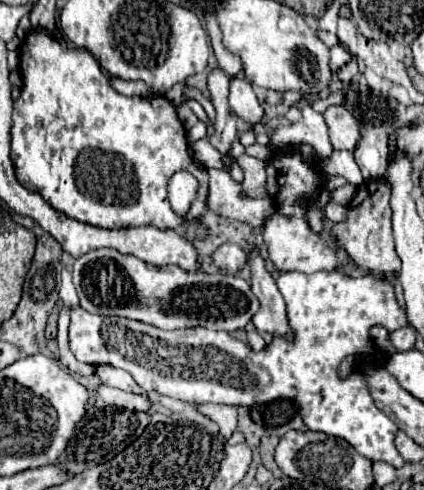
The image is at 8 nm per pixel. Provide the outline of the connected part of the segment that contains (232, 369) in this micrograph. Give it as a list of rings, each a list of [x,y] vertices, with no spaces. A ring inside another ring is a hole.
[[[294,271],[294,273],[282,273],[280,279],[276,281],[276,285],[278,285],[278,289],[280,289],[280,293],[282,293],[282,297],[284,297],[284,301],[286,301],[288,325],[290,325],[290,329],[294,329],[294,337],[292,337],[292,341],[288,341],[288,339],[282,337],[282,335],[272,335],[272,343],[266,345],[266,347],[264,347],[262,351],[258,351],[258,353],[256,353],[254,349],[250,349],[246,343],[242,343],[242,341],[238,341],[236,337],[232,337],[230,333],[226,333],[226,331],[212,331],[212,329],[206,329],[206,327],[182,327],[182,329],[174,329],[174,331],[162,331],[162,329],[150,327],[150,325],[146,325],[146,323],[142,323],[142,321],[132,321],[132,319],[122,319],[122,317],[92,315],[92,313],[88,313],[88,311],[84,311],[84,309],[80,309],[80,307],[72,311],[72,319],[70,319],[70,333],[68,333],[68,335],[70,335],[70,351],[72,351],[74,357],[76,357],[78,361],[82,361],[82,363],[90,363],[90,365],[94,365],[94,367],[96,367],[98,363],[110,363],[112,367],[118,367],[118,369],[128,371],[128,373],[134,377],[134,381],[136,381],[146,393],[148,393],[148,391],[156,391],[156,393],[160,393],[160,395],[168,395],[168,397],[174,397],[174,399],[180,399],[180,401],[188,401],[188,403],[224,403],[224,405],[238,405],[238,407],[254,407],[254,405],[270,403],[270,401],[276,401],[276,399],[296,401],[296,403],[298,403],[298,409],[300,409],[300,415],[302,415],[302,421],[304,421],[304,425],[306,425],[310,431],[322,431],[322,433],[326,433],[326,435],[346,439],[360,455],[368,457],[370,461],[384,461],[384,463],[388,463],[388,465],[392,465],[392,467],[396,467],[396,469],[404,467],[406,461],[402,459],[402,455],[398,453],[398,449],[396,449],[396,445],[394,445],[398,427],[374,405],[374,399],[372,399],[370,389],[368,389],[368,379],[366,379],[366,375],[364,375],[364,367],[360,367],[360,365],[368,365],[368,367],[384,367],[384,365],[386,365],[388,355],[382,353],[382,351],[374,345],[374,339],[370,337],[370,329],[372,329],[374,325],[386,327],[388,333],[398,331],[398,329],[402,329],[402,327],[408,325],[406,309],[400,307],[400,303],[396,301],[394,285],[392,285],[390,281],[386,281],[386,279],[382,279],[382,277],[364,275],[364,277],[354,279],[354,277],[348,277],[348,275],[340,273],[340,271],[330,271],[330,273],[320,271],[320,273],[314,273],[314,275],[296,273],[296,271]],[[316,335],[322,335],[322,343],[318,343]],[[350,355],[354,357],[354,361],[358,363],[358,367],[356,367],[348,377],[340,377],[338,367],[340,367],[342,359],[346,359],[346,357],[350,357]]]

